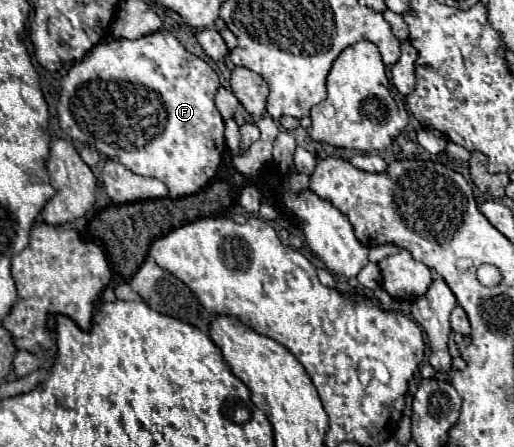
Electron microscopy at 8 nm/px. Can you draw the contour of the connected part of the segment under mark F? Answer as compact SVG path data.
M158 30L138 40L120 38L94 46L62 80L58 120L60 128L70 138L96 148L110 160L122 162L126 168L134 170L134 174L164 182L168 196L180 198L208 186L222 160L226 148L224 120L214 106L214 94L218 88L218 74L206 60L188 52L168 30Z

